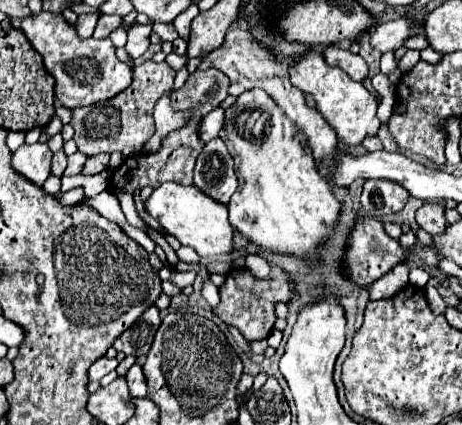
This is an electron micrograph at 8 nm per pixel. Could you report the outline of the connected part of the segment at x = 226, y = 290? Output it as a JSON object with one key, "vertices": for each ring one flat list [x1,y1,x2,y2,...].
{"vertices":[[270,263,270,275,264,279,256,279,248,269,232,269,226,275,226,281,218,287,220,303,212,309,226,325,236,327,248,343,266,339,276,323,276,305,290,303,294,299,294,283,292,279,274,263]]}

